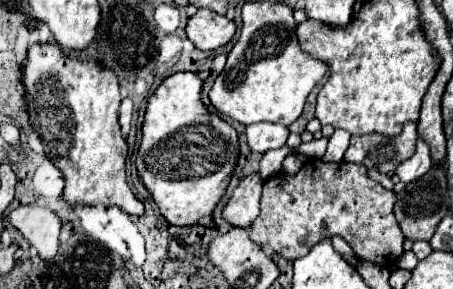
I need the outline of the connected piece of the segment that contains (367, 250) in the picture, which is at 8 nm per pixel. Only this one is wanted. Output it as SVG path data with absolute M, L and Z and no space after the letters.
M310 158L296 174L288 176L284 172L270 176L262 186L262 200L260 200L260 214L252 222L250 240L260 248L270 248L282 254L286 260L296 260L308 254L310 246L318 240L340 236L344 238L350 248L356 252L360 260L372 262L376 266L390 266L394 260L402 256L404 236L400 226L394 218L392 206L396 202L396 194L386 190L380 182L372 180L362 164L346 164L346 162L324 162L322 158Z

